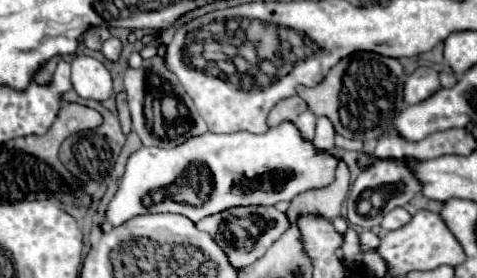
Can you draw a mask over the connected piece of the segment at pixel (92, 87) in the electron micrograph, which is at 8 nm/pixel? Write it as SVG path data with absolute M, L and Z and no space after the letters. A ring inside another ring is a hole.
M74 55L72 59L72 85L84 99L104 101L112 95L112 77L102 61L88 55Z

